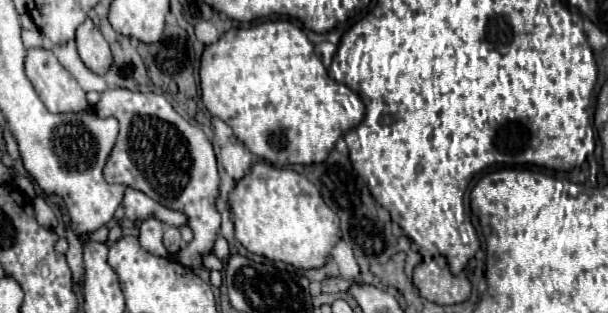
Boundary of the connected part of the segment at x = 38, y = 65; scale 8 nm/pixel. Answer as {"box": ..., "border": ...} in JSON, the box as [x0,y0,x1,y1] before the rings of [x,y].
{"box":[25,49,89,113],"border":[[[29,49],[25,57],[25,75],[51,113],[85,111],[89,107],[85,91],[77,79],[59,63],[51,49]]]}

